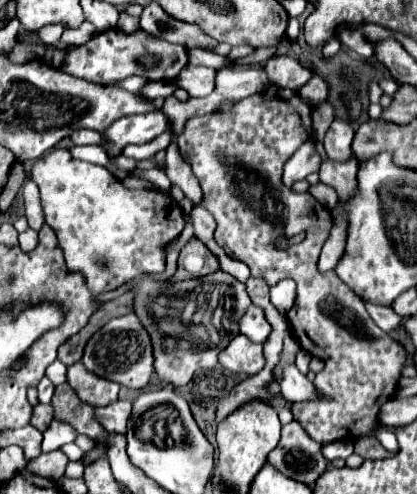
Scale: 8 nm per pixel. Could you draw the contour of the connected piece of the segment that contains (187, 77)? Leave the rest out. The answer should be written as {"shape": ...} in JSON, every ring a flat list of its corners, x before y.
{"shape":[[187,65,175,81,179,87,190,93,190,97,206,97,216,87,216,69]]}

